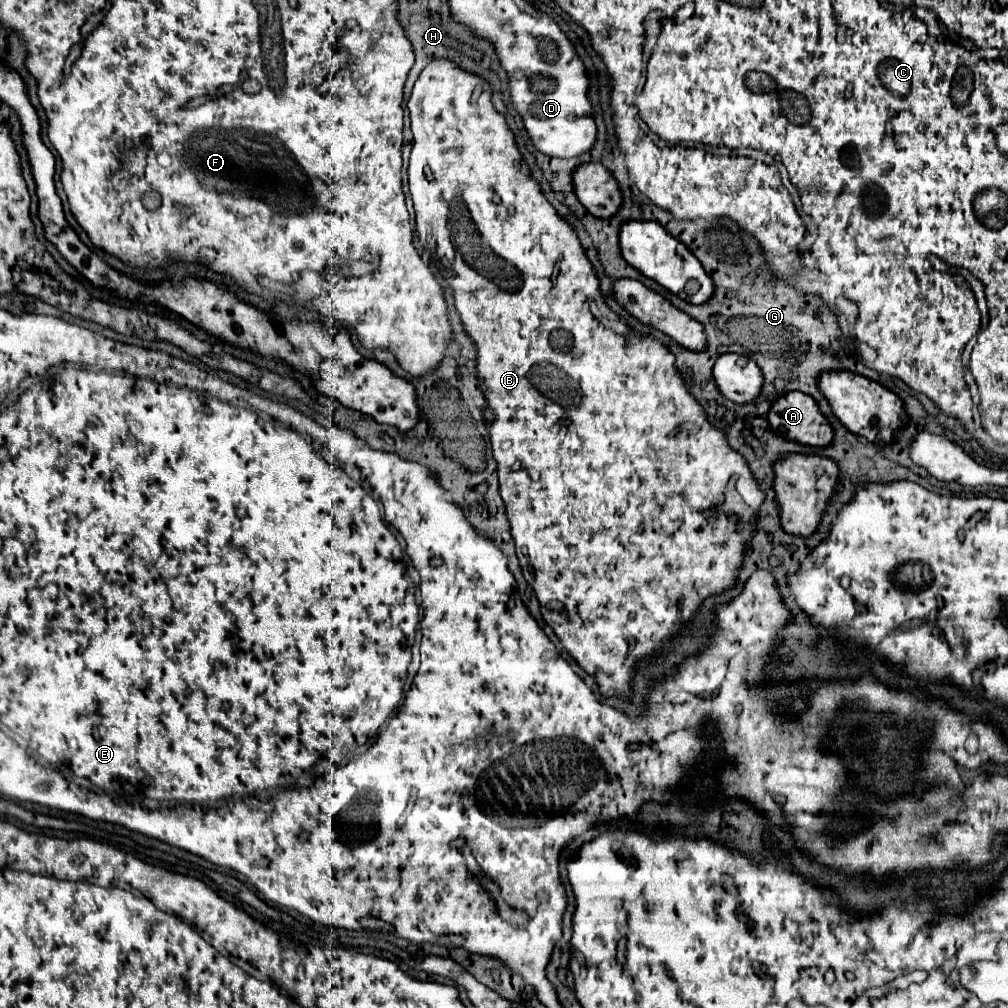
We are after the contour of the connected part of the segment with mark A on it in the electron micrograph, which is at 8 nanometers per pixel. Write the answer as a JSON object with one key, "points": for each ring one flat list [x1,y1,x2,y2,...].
{"points":[[800,391,778,397,768,411,770,427,776,435,810,447,826,447,832,441,832,427,820,413,816,401]]}

